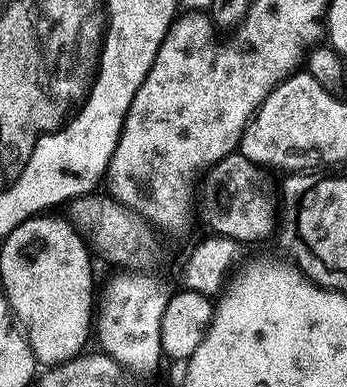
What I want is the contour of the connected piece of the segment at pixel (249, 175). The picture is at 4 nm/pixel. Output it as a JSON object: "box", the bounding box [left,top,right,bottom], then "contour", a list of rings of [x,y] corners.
{"box":[200,150,276,242],"contour":[[[235,150],[230,153],[230,155],[225,156],[220,162],[216,162],[215,164],[210,165],[209,168],[206,169],[204,175],[200,180],[200,188],[202,184],[202,220],[204,223],[210,227],[209,231],[211,233],[226,236],[229,240],[236,240],[239,242],[245,242],[245,240],[262,240],[265,236],[275,235],[276,232],[276,220],[274,224],[274,196],[270,193],[270,188],[266,185],[266,176],[261,167],[259,165],[253,164],[251,160],[247,158],[247,156],[243,156],[241,151]]]}

